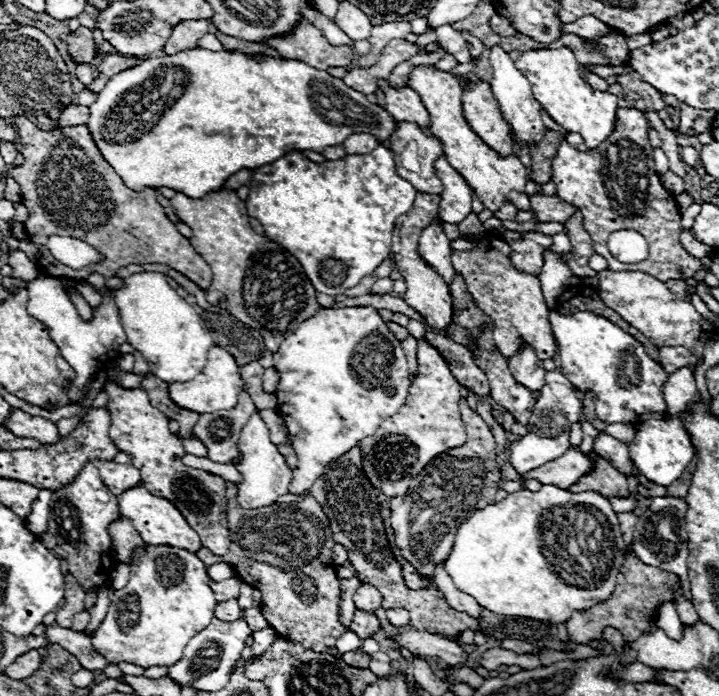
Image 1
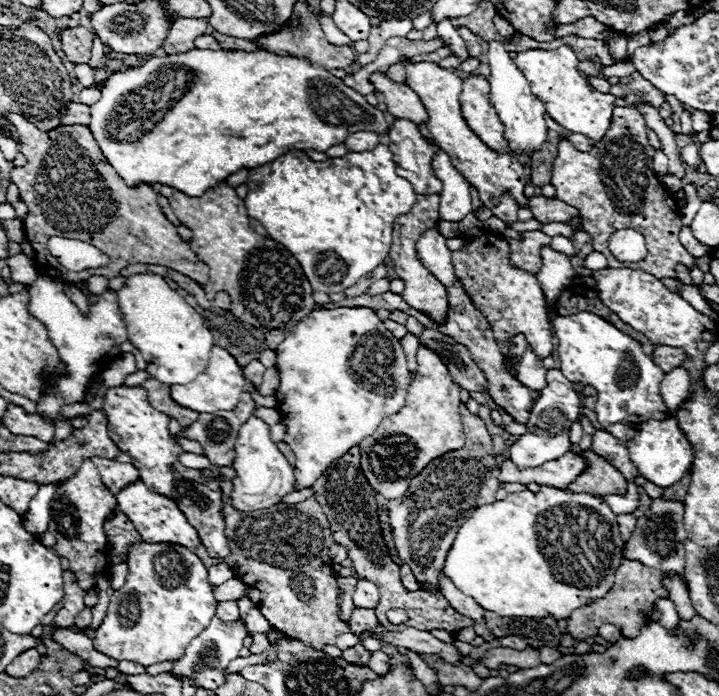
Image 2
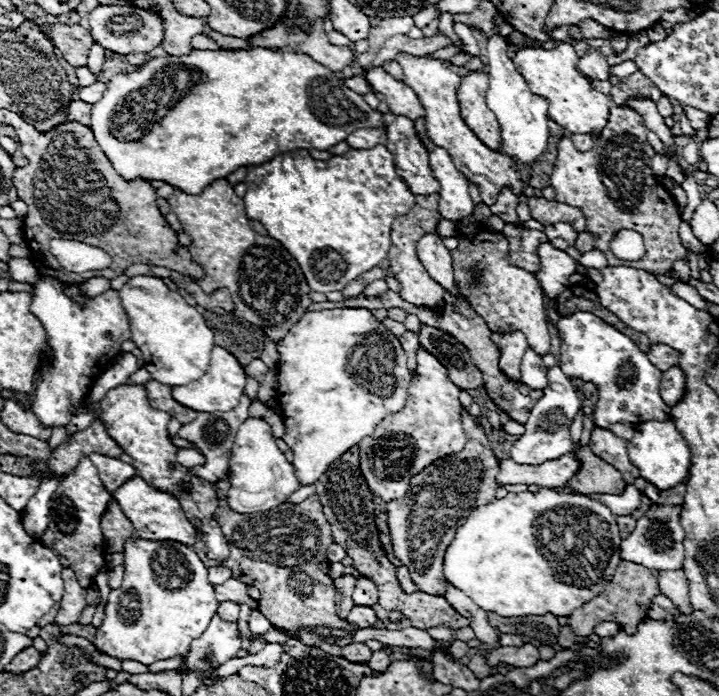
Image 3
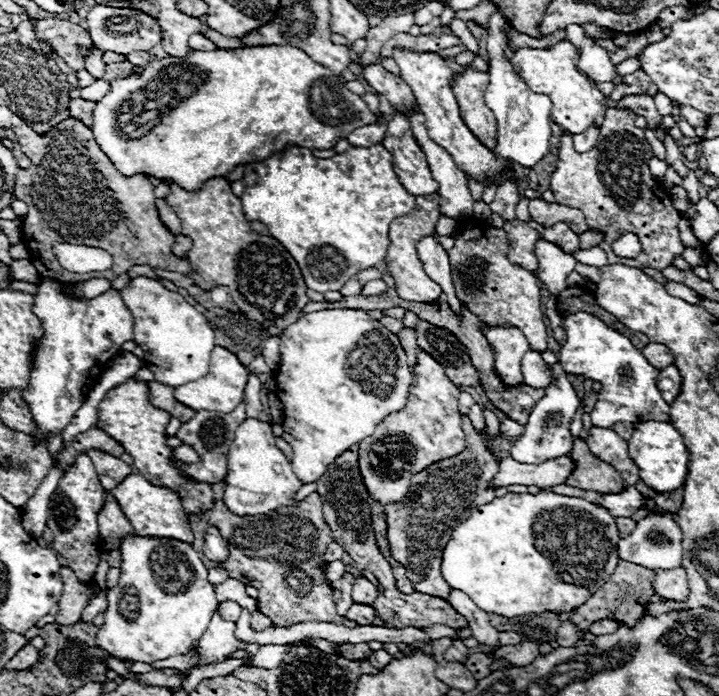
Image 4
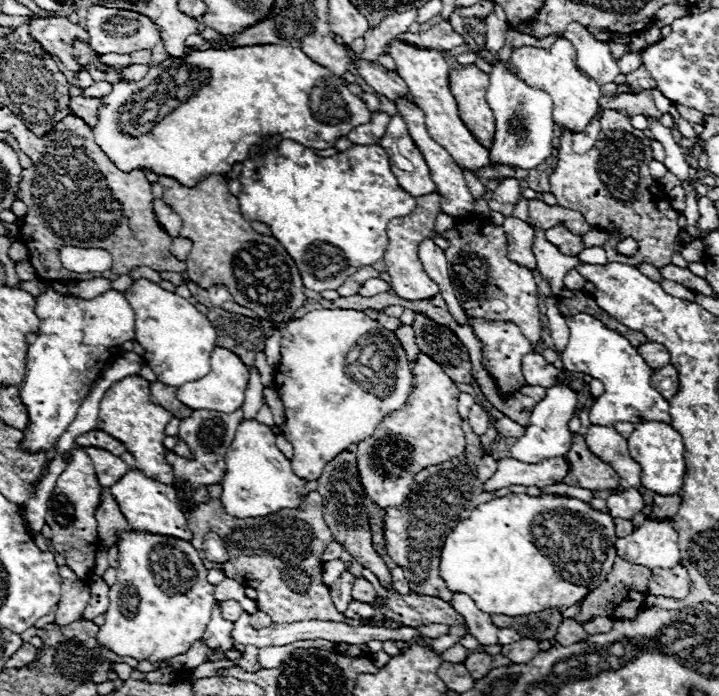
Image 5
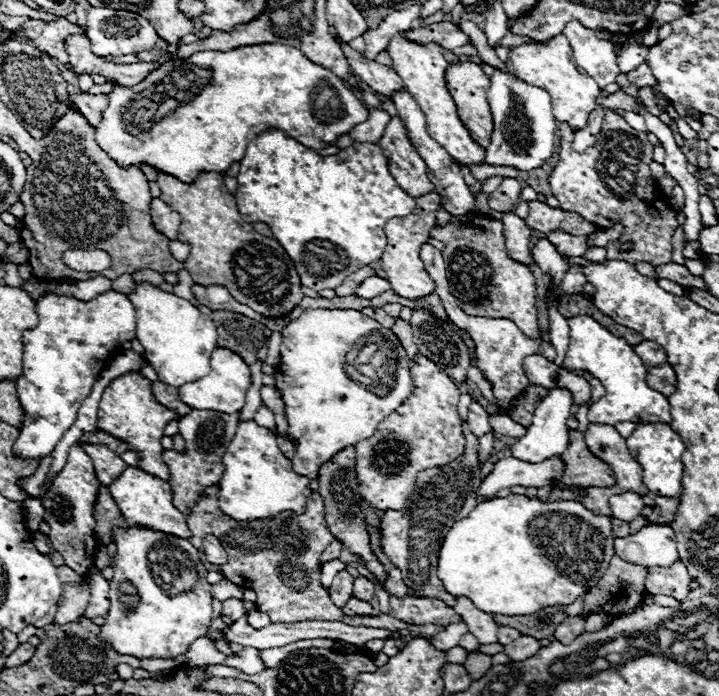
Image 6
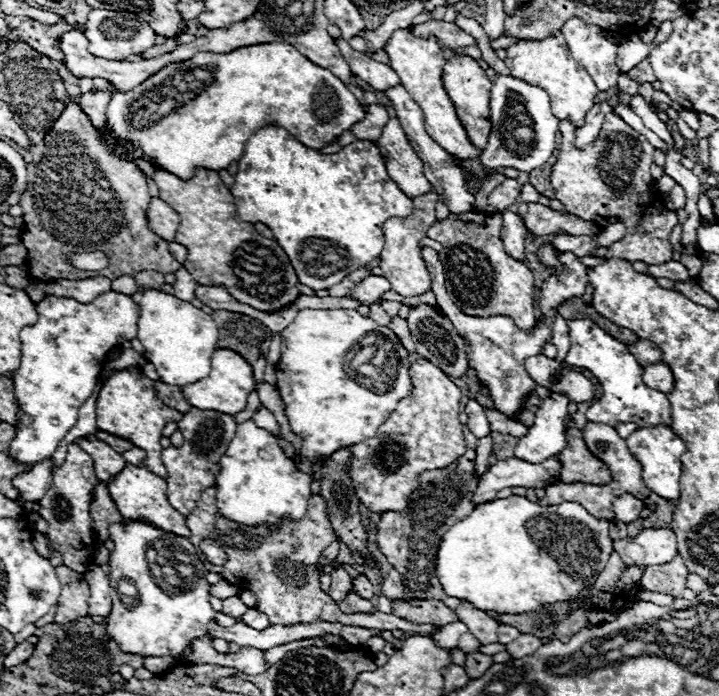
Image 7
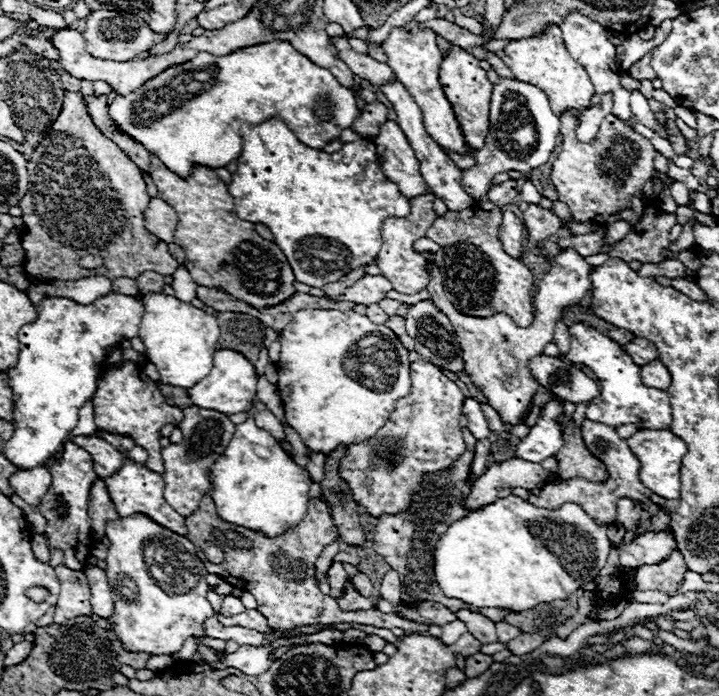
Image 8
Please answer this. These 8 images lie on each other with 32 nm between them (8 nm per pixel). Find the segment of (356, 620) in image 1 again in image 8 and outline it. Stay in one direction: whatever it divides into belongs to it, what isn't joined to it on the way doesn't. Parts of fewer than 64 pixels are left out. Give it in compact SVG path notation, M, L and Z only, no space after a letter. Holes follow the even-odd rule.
M352 582L346 584L344 596L338 602L340 602L340 608L342 610L370 610L370 608L374 608L372 598L366 598L366 596L358 594L356 588L352 586Z

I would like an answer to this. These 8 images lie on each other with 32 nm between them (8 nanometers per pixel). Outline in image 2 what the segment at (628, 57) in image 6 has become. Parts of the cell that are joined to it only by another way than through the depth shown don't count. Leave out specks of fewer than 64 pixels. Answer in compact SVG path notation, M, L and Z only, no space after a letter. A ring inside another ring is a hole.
M623 61L617 65L606 66L602 69L602 73L606 78L616 76L616 77L626 77L635 72L636 69L631 61Z

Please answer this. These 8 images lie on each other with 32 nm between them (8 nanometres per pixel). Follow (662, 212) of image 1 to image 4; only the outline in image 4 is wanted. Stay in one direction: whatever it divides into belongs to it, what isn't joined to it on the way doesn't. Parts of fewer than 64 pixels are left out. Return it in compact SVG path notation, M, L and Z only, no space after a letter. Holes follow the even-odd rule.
M608 108L596 146L584 154L574 152L568 132L562 134L556 170L550 176L550 190L558 204L582 210L590 230L604 234L600 248L606 252L608 262L664 270L672 264L674 256L684 252L684 244L678 238L680 212L672 206L668 192L664 192L662 184L656 182L648 170L648 162L654 154L644 130L634 126L634 118L636 114L628 110ZM624 232L632 232L640 238L642 252L638 258L620 258L614 254L612 242Z

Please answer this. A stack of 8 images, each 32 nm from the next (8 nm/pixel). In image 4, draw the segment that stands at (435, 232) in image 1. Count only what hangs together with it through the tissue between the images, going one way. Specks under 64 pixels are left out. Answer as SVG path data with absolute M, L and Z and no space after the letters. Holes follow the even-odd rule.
M434 236L422 238L418 242L418 258L424 264L426 274L440 284L448 306L454 314L460 314L460 302L454 294L454 286L452 286L452 278L450 278L450 262L448 262L448 254L446 250L436 242Z

